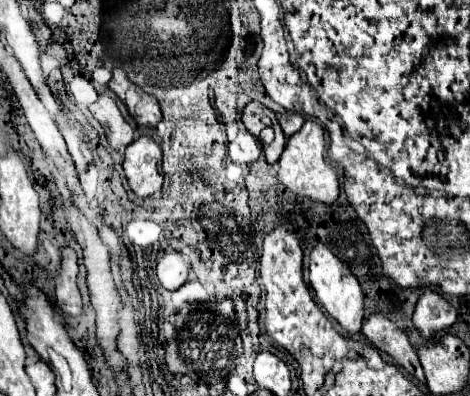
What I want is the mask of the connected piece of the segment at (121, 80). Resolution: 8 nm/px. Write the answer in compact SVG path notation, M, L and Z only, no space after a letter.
M115 68L113 70L113 76L111 76L111 80L109 80L109 84L107 84L121 100L125 100L125 92L133 86L131 84L131 80L127 78L127 74L121 70L121 68Z

